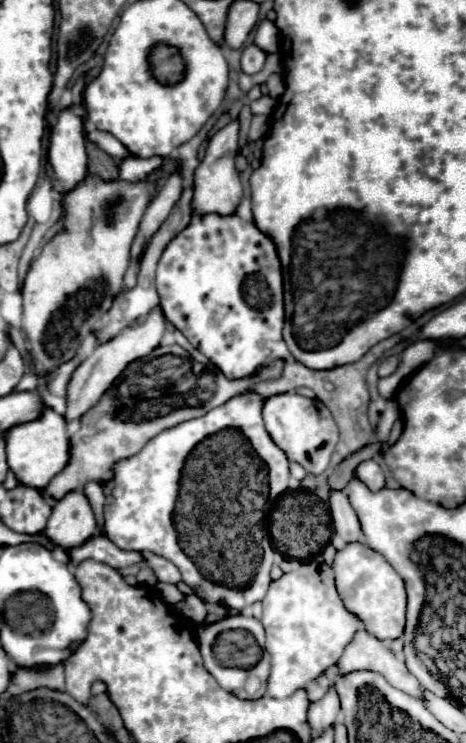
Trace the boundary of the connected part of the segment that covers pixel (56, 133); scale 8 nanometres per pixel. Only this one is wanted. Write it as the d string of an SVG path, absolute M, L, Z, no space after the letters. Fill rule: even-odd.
M62 109L56 125L52 127L48 161L52 165L54 189L60 195L70 193L82 177L88 177L86 169L86 137L82 119L70 109Z

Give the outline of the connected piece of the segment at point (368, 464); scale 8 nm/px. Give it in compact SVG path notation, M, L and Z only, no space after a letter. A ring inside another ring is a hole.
M364 461L358 465L356 473L354 473L360 481L364 481L368 485L370 491L380 491L384 487L384 473L380 469L380 465L376 461Z

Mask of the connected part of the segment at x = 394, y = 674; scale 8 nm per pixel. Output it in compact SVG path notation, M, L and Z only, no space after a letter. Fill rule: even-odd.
M360 629L350 645L346 645L336 665L340 675L346 675L350 671L376 671L384 675L392 687L412 697L422 697L422 687L416 677L406 669L406 665L394 659L392 651L388 651L388 647L380 639L364 629Z

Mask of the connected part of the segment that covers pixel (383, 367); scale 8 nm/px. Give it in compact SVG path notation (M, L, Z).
M386 357L382 363L380 363L380 369L378 369L378 375L380 377L388 377L388 375L392 375L394 371L396 371L396 367L398 367L398 357Z

